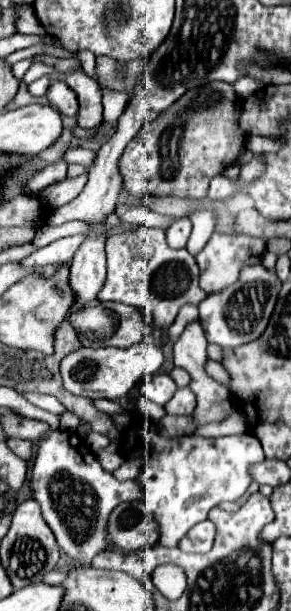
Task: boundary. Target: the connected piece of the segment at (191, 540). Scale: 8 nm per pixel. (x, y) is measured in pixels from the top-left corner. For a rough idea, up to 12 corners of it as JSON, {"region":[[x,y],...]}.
{"region":[[203,521],[179,541],[187,553],[207,553],[217,529]]}

